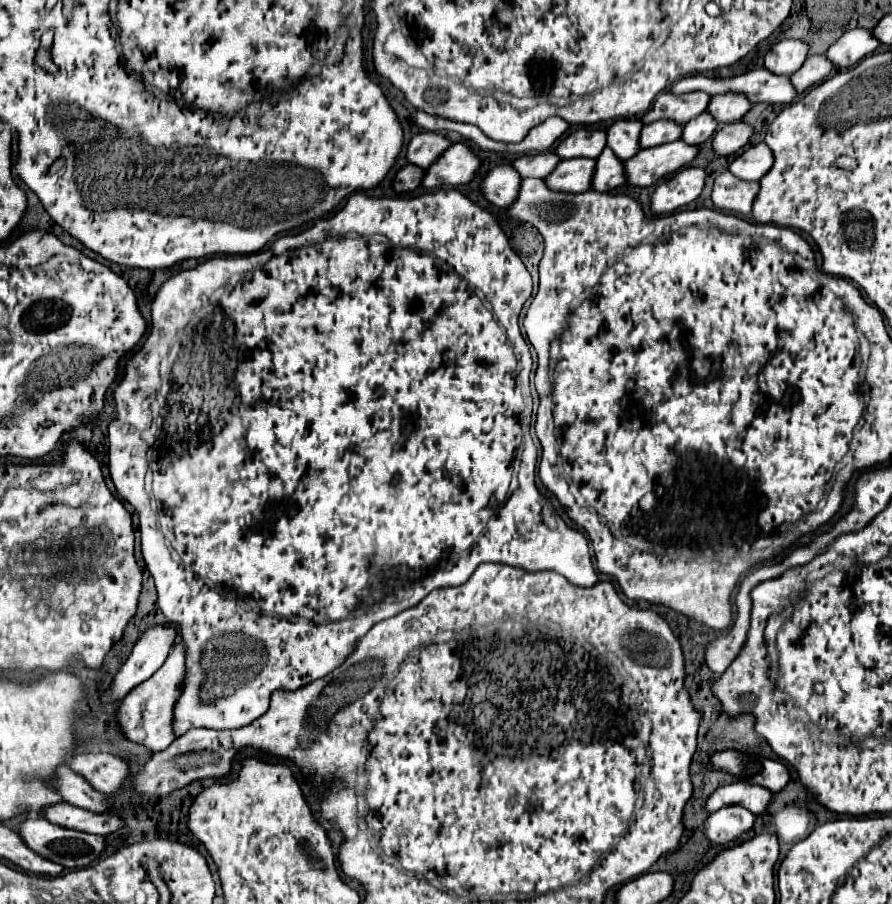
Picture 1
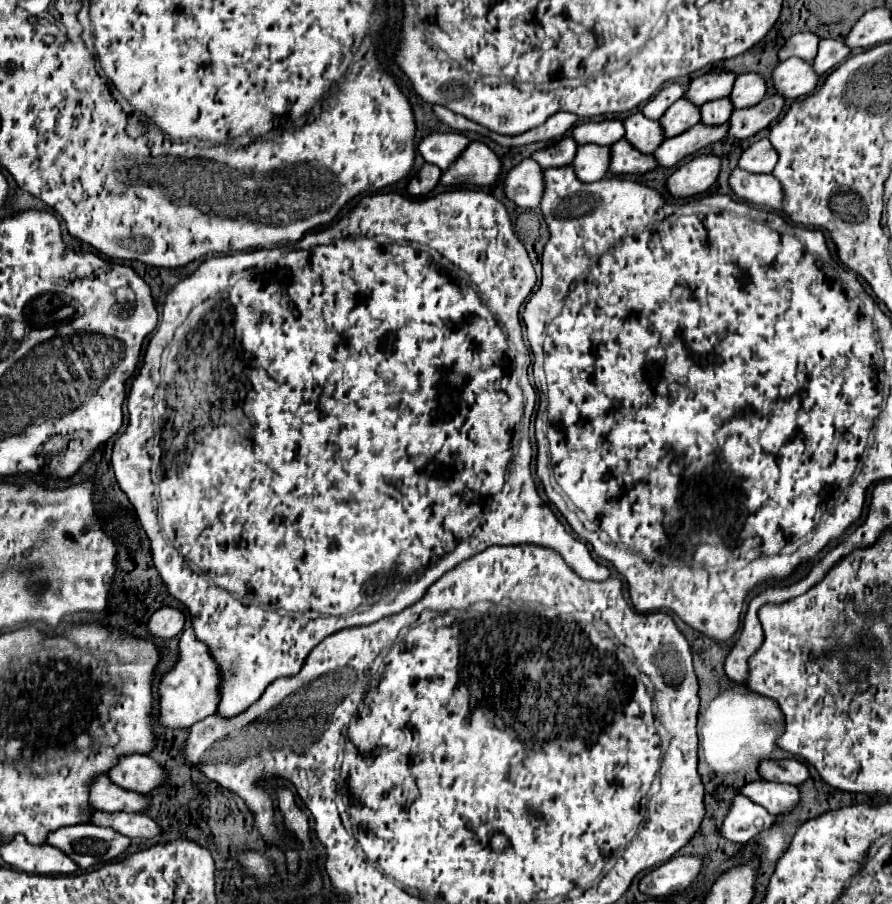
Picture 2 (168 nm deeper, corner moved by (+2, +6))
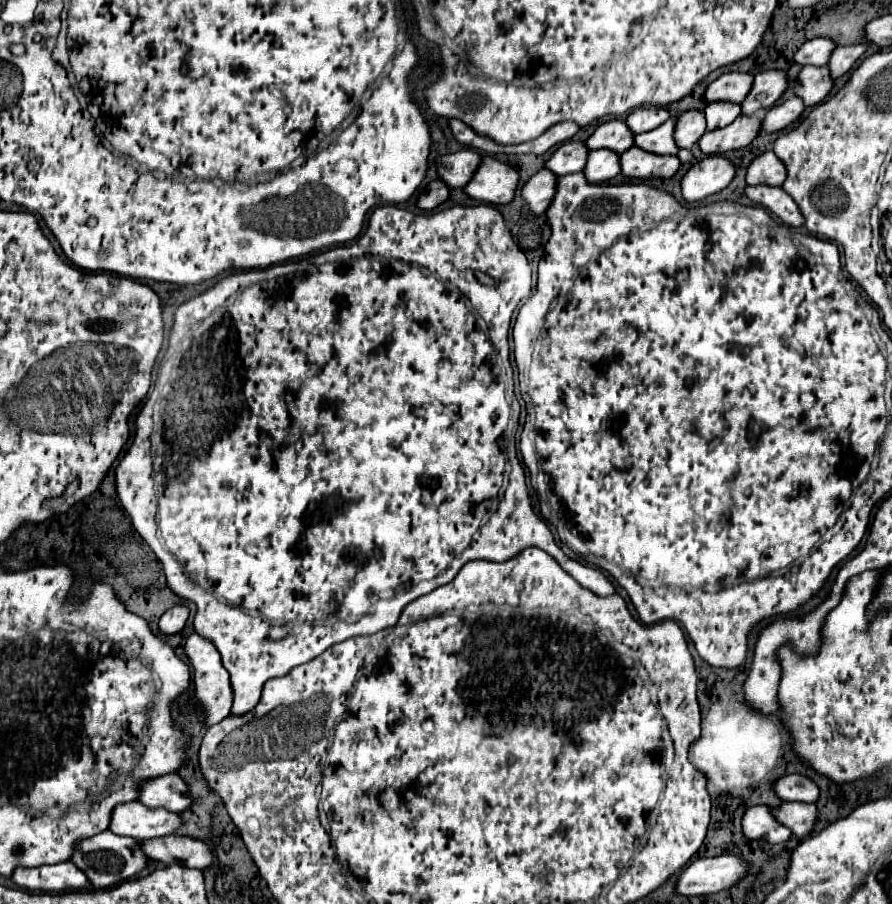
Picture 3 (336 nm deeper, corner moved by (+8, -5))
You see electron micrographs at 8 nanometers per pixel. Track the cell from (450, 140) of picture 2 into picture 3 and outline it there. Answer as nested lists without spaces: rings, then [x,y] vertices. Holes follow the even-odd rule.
[[[464,149],[452,155],[438,157],[438,173],[446,185],[462,189],[474,177],[474,171],[478,171],[480,163],[482,155],[478,151]]]

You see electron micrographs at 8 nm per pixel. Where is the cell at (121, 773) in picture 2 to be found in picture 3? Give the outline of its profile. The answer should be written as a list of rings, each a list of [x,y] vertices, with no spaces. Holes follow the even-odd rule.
[[[162,775],[142,785],[140,801],[146,807],[164,807],[168,811],[182,813],[186,807],[190,807],[190,793],[180,775]]]

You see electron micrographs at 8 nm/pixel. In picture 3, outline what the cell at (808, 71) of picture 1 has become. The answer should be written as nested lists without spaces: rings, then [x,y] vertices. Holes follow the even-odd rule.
[[[868,43],[836,47],[836,51],[832,53],[830,63],[828,63],[828,67],[830,67],[830,75],[832,75],[834,79],[846,75],[846,73],[854,67],[854,63],[866,53],[866,49],[868,49]]]

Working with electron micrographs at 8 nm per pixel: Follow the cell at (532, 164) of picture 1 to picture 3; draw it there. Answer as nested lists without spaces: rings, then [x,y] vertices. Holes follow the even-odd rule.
[[[568,141],[556,149],[556,153],[546,163],[546,167],[560,177],[568,175],[568,173],[578,173],[578,171],[584,171],[588,153],[590,153],[590,149],[586,147],[586,143]]]

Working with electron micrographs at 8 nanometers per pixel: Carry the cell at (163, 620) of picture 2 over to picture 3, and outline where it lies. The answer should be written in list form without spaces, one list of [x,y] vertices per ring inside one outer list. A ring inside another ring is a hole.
[[[174,605],[172,609],[168,609],[162,617],[160,617],[160,629],[166,635],[176,635],[178,631],[182,631],[186,619],[188,619],[188,607],[186,605]]]

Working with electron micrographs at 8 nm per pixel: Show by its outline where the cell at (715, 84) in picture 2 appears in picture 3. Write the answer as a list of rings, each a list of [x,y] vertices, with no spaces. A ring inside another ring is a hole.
[[[738,71],[724,73],[708,85],[704,99],[708,103],[712,103],[712,101],[742,103],[742,99],[746,99],[746,95],[750,93],[752,83],[754,83],[754,75],[750,75],[750,73],[738,73]]]

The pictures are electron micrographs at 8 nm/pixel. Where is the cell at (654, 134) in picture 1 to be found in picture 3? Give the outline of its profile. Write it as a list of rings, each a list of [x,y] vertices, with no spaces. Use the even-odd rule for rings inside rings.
[[[686,111],[678,117],[674,137],[680,149],[692,149],[704,133],[706,133],[706,119],[702,111]]]

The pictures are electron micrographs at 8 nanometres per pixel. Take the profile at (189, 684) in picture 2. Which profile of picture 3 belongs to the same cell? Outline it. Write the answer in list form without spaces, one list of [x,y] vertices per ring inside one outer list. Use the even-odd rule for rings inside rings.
[[[192,633],[186,641],[186,655],[192,663],[194,669],[194,699],[200,705],[200,709],[206,713],[206,725],[216,725],[220,723],[224,717],[230,715],[230,707],[232,707],[232,685],[230,685],[230,677],[228,671],[224,669],[218,649],[214,645],[210,645],[210,641],[206,641],[204,637],[200,637],[198,633]]]

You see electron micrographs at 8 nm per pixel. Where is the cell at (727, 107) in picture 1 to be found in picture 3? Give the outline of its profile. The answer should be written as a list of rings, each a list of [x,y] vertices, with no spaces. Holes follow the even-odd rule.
[[[780,69],[762,71],[754,77],[754,87],[742,103],[744,115],[762,113],[764,109],[772,107],[788,89],[788,73]]]

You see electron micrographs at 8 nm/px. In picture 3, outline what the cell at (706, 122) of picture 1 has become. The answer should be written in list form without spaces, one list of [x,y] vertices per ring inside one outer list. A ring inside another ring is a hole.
[[[726,101],[708,103],[706,109],[704,109],[704,115],[706,115],[706,121],[708,121],[708,131],[730,125],[740,113],[742,113],[742,109],[736,103],[726,103]]]

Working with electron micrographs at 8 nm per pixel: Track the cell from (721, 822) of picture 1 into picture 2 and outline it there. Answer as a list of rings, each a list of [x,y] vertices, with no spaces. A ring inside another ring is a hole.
[[[736,796],[732,798],[720,826],[720,836],[736,844],[746,844],[762,828],[770,828],[774,822],[776,818],[768,814],[760,804],[754,804],[746,796]]]

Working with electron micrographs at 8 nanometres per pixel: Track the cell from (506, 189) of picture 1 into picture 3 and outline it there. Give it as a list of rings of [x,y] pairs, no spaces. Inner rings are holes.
[[[540,169],[530,177],[530,181],[522,189],[522,197],[530,205],[532,213],[542,215],[548,209],[556,193],[556,181],[558,177],[550,169]]]

